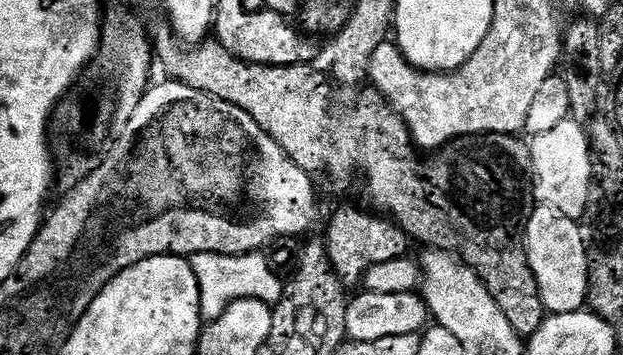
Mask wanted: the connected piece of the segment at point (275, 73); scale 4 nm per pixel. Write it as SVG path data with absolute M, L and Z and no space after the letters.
M169 35L170 37L157 38L156 53L166 64L166 69L171 78L176 81L182 81L188 87L199 89L209 95L220 99L224 103L232 103L232 107L240 107L240 111L248 111L248 115L252 115L252 119L256 119L256 123L260 123L260 127L272 139L276 139L278 146L289 155L292 163L296 163L296 167L300 167L306 173L317 175L317 173L327 173L332 180L338 185L346 185L354 177L354 172L359 169L362 172L362 177L366 180L366 193L370 196L370 201L375 210L379 214L389 215L394 224L399 225L406 232L407 237L411 242L422 244L422 247L433 247L435 249L444 249L453 251L457 256L462 258L465 265L469 265L471 269L475 269L478 273L478 278L488 287L488 291L492 295L492 299L496 299L496 303L500 307L500 311L509 314L512 307L506 302L506 297L514 297L514 309L518 313L530 312L527 315L526 321L530 325L517 326L518 335L523 339L530 338L534 334L535 329L542 326L548 314L544 306L542 306L535 297L538 287L536 283L536 275L530 272L530 260L526 254L526 239L524 230L530 215L534 212L536 204L534 194L532 192L532 170L530 168L530 145L527 142L522 142L521 136L513 133L478 133L475 137L457 137L455 141L449 145L443 145L441 149L431 152L430 157L426 162L422 162L420 158L414 157L416 154L416 146L414 139L410 135L410 128L404 123L404 119L394 108L389 101L383 97L382 93L373 87L354 87L347 91L345 88L336 87L335 82L329 76L326 77L320 70L314 69L313 64L309 65L253 65L247 61L241 61L232 55L225 47L216 39L207 39L201 43L195 44L193 47L187 47L177 36Z

